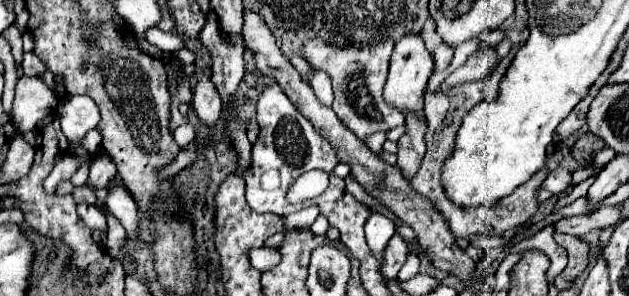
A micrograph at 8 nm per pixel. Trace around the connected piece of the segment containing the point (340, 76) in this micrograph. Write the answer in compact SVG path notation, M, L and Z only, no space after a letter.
M313 39L303 47L303 57L315 67L321 67L331 77L335 91L333 111L337 113L341 123L359 139L367 139L375 131L387 131L405 123L405 117L397 109L389 107L381 97L391 51L393 41L383 41L383 45L373 45L373 49L361 49L361 45L357 45L357 49L335 49L321 43L319 39Z

